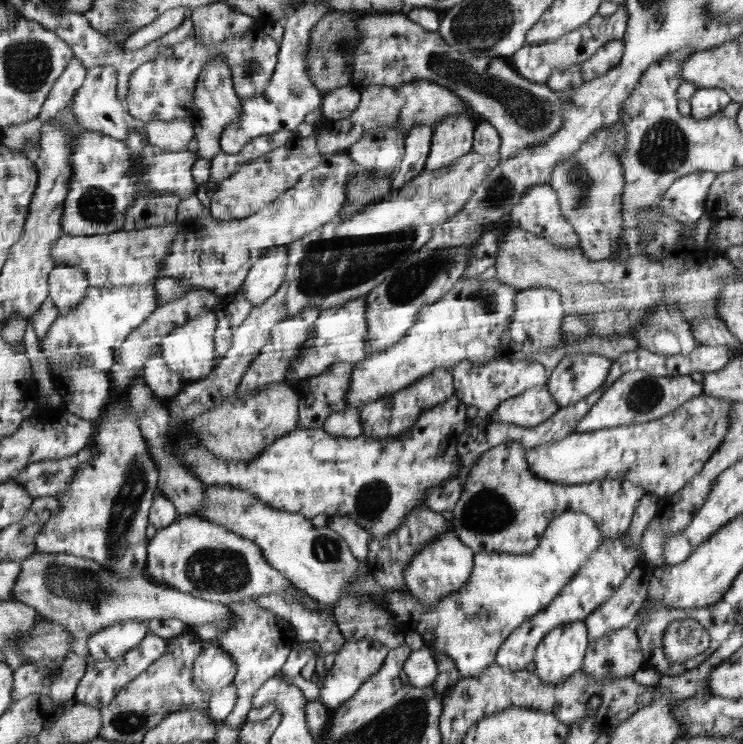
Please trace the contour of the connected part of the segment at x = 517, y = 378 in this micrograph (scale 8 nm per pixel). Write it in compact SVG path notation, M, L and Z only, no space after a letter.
M495 358L488 365L475 365L469 361L460 362L451 374L454 376L455 396L463 403L479 408L484 414L491 414L497 406L509 398L524 394L528 389L542 386L548 380L546 368L538 362L508 362Z

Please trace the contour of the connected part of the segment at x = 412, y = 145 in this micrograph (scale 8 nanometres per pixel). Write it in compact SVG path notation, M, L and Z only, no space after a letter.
M429 124L413 126L405 136L405 153L399 168L392 175L392 188L400 190L407 182L418 176L425 168L431 147L433 127Z

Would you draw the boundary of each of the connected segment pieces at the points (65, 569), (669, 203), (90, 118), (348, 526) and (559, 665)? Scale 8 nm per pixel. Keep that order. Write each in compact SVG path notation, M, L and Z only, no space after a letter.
M39 550L20 562L23 566L20 578L13 589L13 600L34 607L44 618L61 624L73 641L71 652L62 666L62 674L54 684L54 694L58 702L75 696L75 690L87 669L90 657L89 638L107 626L121 622L178 619L190 629L209 624L217 630L227 630L231 626L231 608L221 602L196 597L180 589L167 587L164 582L135 574L134 578L118 580L111 572L92 559L76 555L48 554Z
M698 171L674 181L660 204L663 212L685 225L696 224L705 214L705 198L716 173Z
M95 65L89 67L83 86L77 90L72 100L72 110L79 126L92 132L108 135L110 138L124 141L130 131L140 131L146 135L144 122L134 118L127 112L125 102L116 95L116 67L110 65Z
M334 514L330 516L329 522L326 526L335 530L342 538L344 542L348 543L351 547L351 553L355 555L359 560L367 561L367 554L369 553L369 541L371 540L371 534L363 527L360 526L355 519L345 514Z
M583 620L551 630L536 649L535 673L548 684L559 684L583 668L590 647Z

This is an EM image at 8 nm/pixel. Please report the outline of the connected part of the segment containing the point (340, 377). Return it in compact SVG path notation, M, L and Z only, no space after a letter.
M354 363L332 364L320 376L300 383L295 391L299 398L298 429L320 429L327 416L344 410Z

